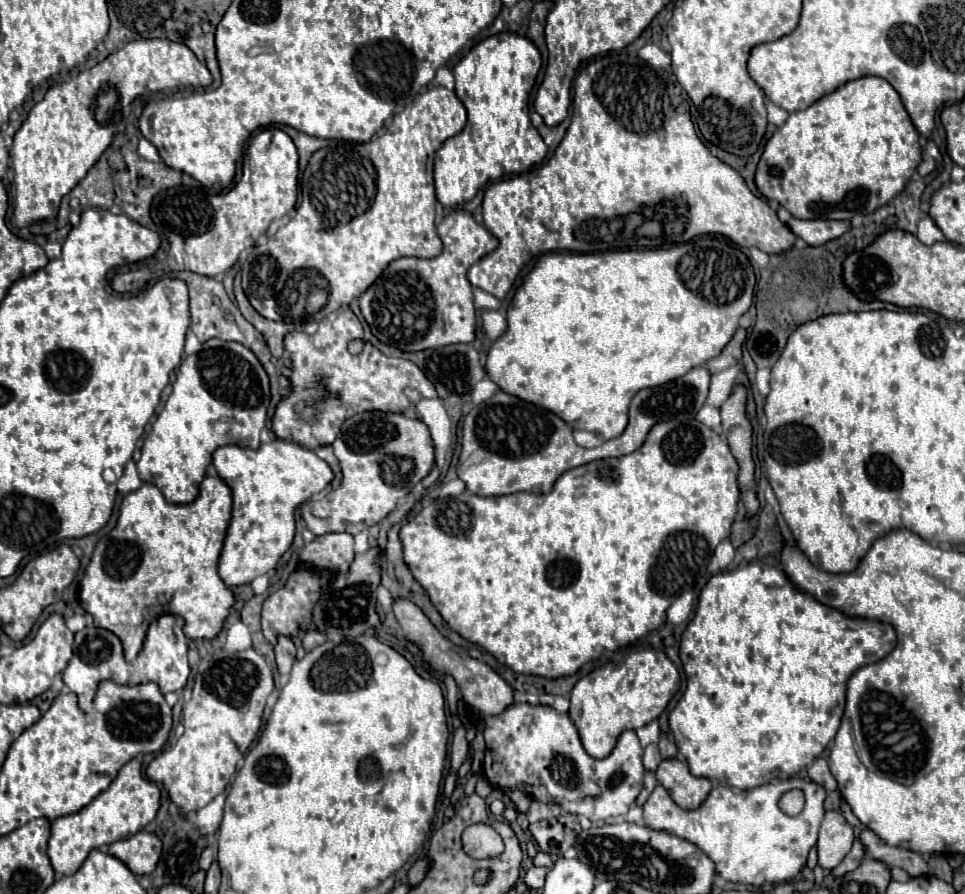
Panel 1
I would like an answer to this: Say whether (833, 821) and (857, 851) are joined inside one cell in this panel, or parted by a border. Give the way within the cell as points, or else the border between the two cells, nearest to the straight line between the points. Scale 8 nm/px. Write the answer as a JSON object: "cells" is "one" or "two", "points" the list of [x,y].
{"cells":"two","points":[[829,872],[836,868],[846,857],[857,837]]}

